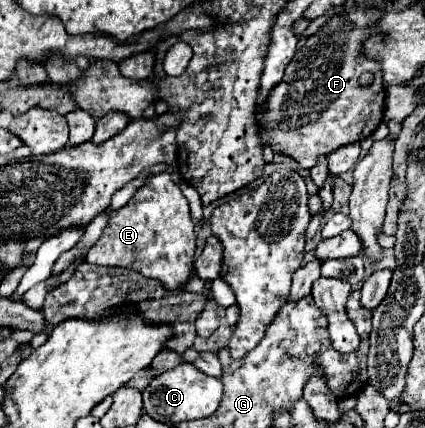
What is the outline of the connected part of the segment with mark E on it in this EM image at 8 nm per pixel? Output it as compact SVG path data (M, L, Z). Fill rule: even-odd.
M157 173L149 175L131 201L111 215L109 225L103 229L99 241L89 249L85 261L135 269L145 277L159 279L167 289L177 289L193 271L195 239L195 227L185 195L171 181L169 173Z

